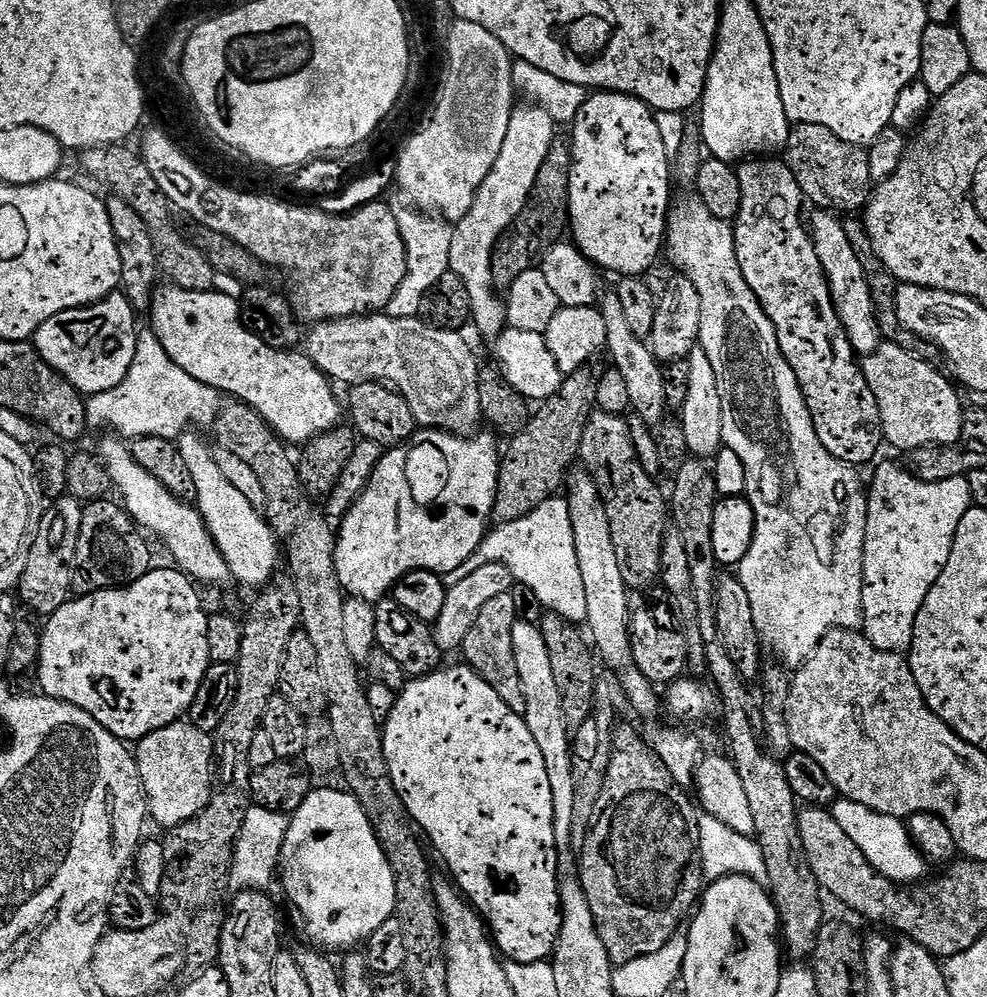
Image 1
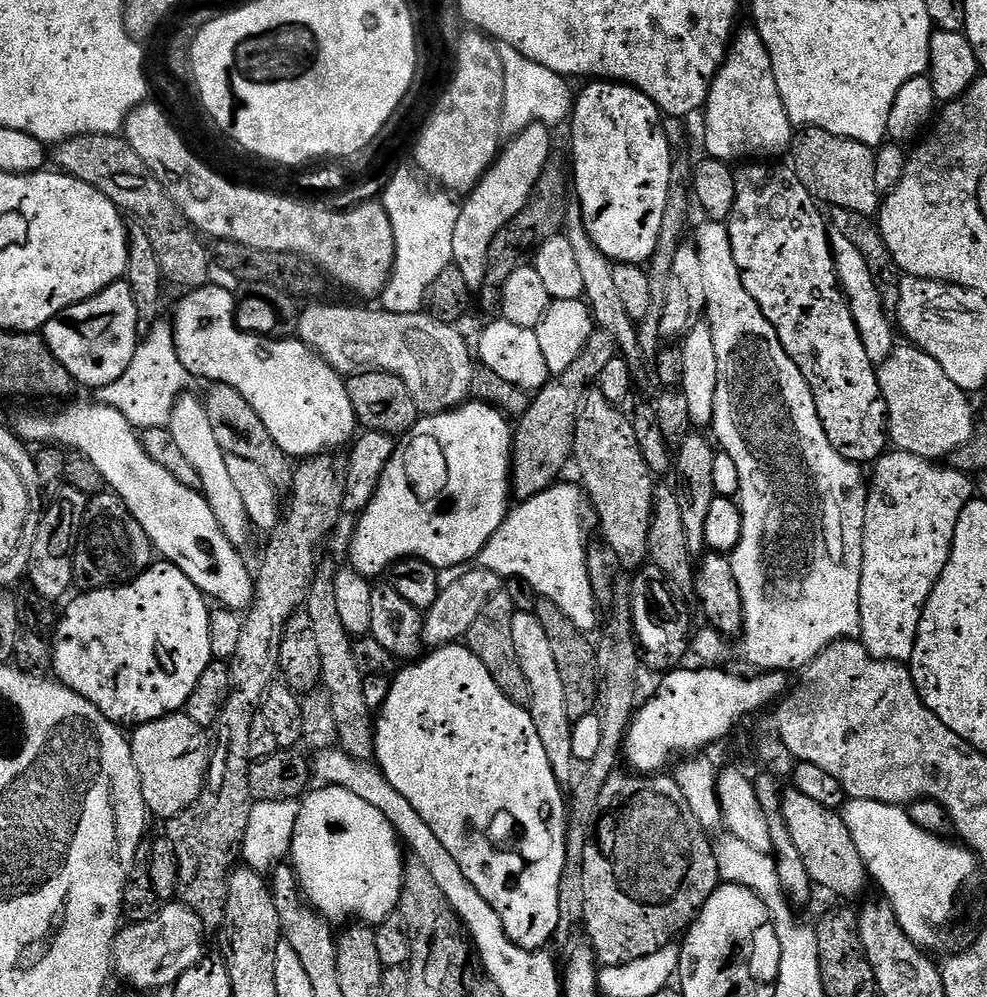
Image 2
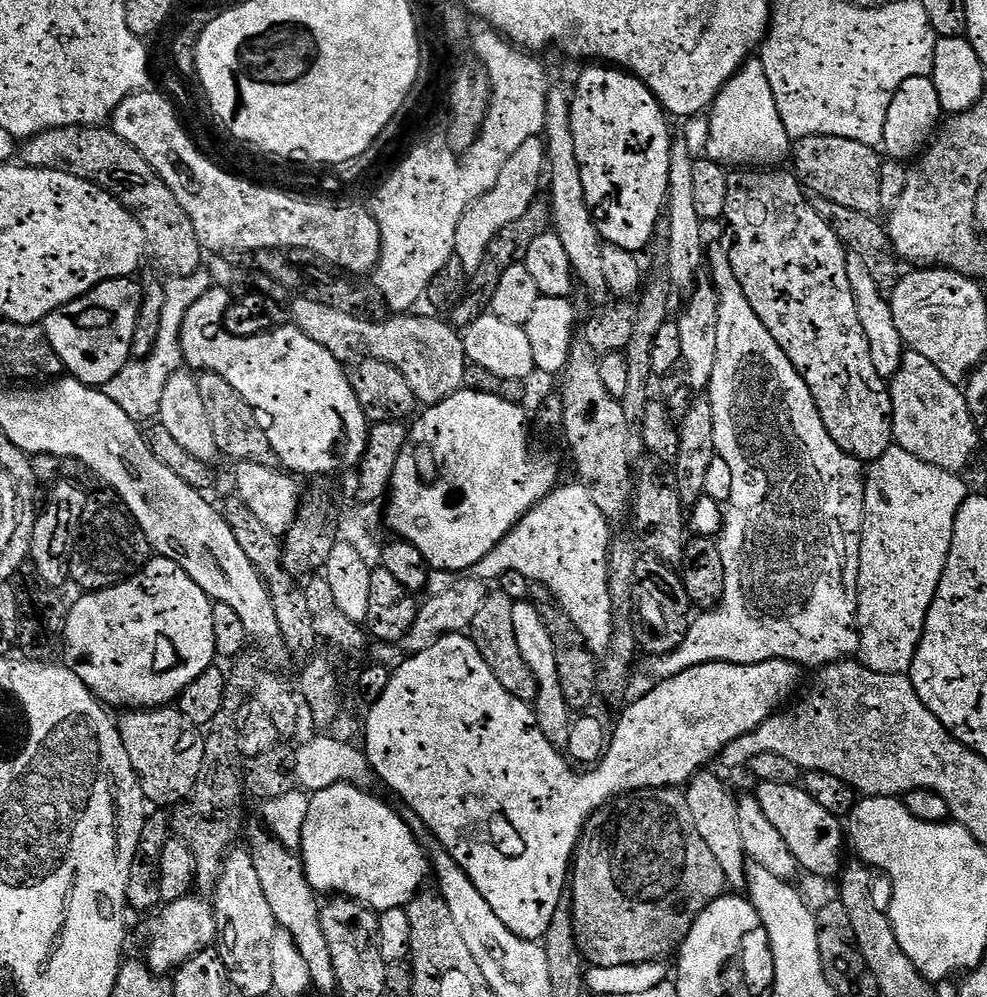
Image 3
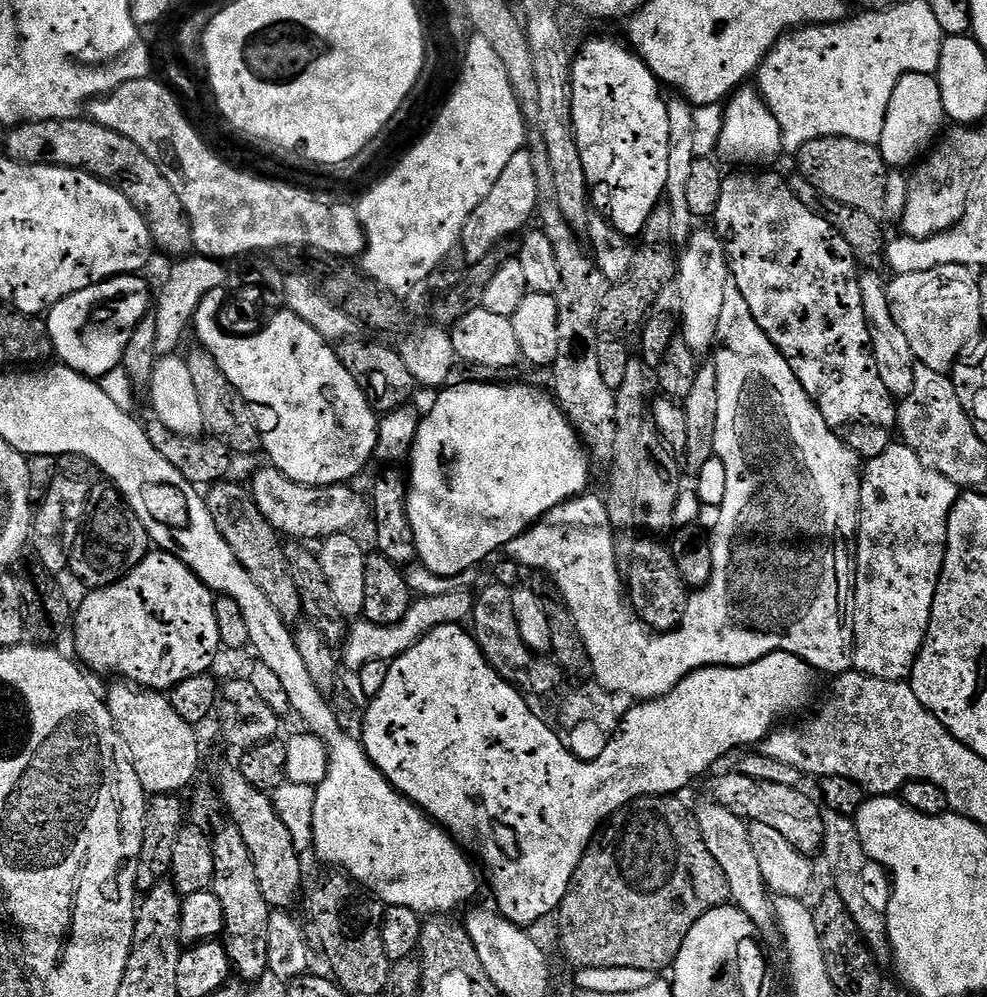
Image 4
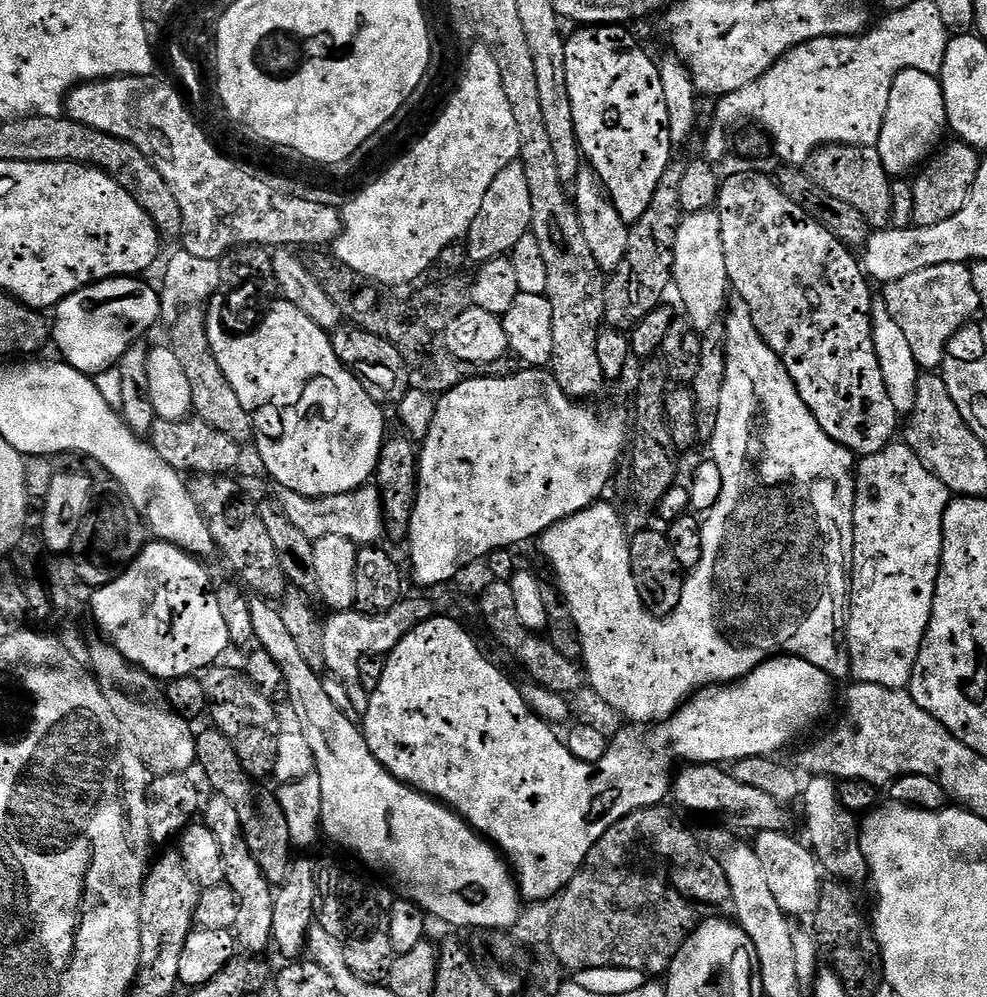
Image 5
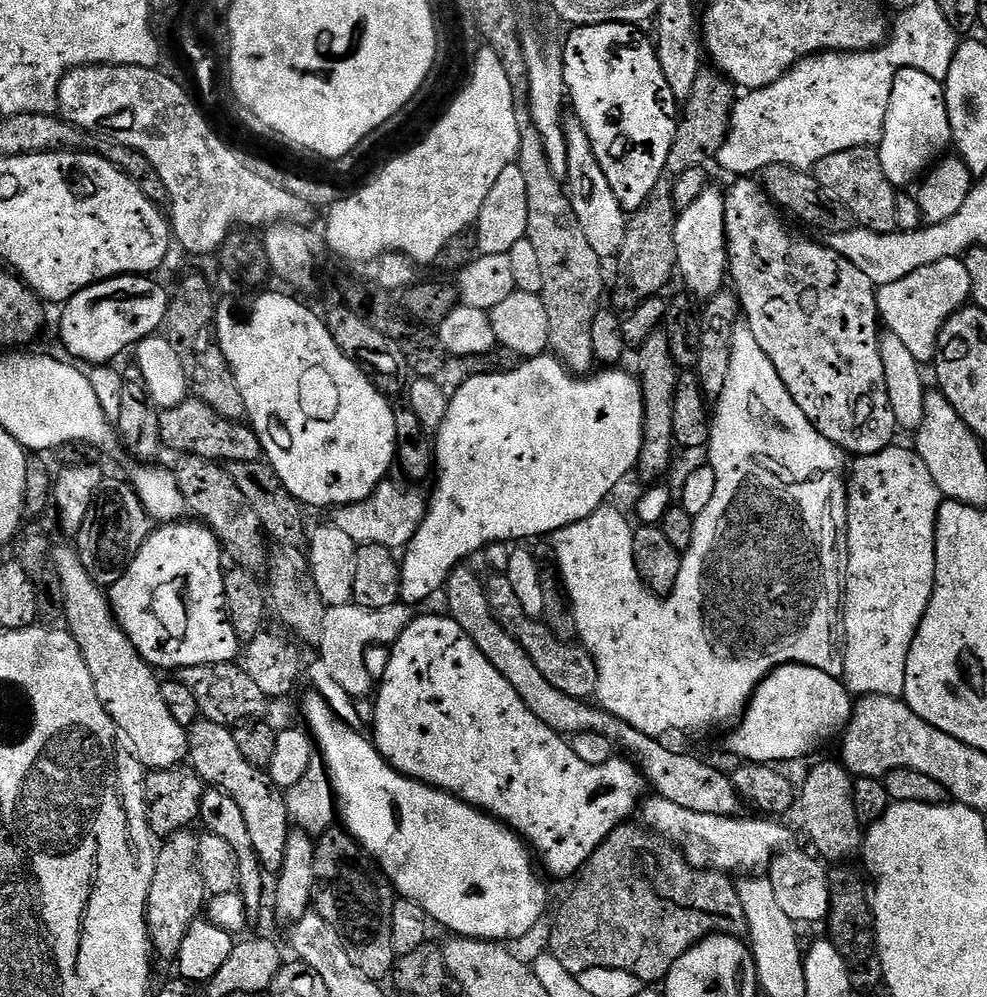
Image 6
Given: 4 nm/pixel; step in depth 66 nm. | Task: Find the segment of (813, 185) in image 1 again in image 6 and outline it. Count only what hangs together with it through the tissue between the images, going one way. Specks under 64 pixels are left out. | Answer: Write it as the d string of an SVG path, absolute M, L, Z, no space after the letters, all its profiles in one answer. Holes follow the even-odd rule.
M875 147L851 148L842 150L838 154L830 154L830 158L822 158L814 169L814 175L818 183L829 192L846 210L850 210L853 221L861 228L868 228L871 232L886 234L897 231L896 226L896 198L897 189L892 187L890 178L886 178L886 170L882 170L880 153Z

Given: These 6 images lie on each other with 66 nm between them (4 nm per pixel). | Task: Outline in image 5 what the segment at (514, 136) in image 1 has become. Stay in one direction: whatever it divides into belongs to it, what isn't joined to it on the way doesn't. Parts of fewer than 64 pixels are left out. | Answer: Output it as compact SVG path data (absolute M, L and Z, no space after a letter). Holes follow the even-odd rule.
M517 162L506 166L506 170L490 182L490 190L486 190L486 198L482 198L482 210L478 218L474 218L466 237L469 261L483 266L492 260L507 257L512 248L518 246L518 238L529 235L531 226L530 182L526 180L526 170Z

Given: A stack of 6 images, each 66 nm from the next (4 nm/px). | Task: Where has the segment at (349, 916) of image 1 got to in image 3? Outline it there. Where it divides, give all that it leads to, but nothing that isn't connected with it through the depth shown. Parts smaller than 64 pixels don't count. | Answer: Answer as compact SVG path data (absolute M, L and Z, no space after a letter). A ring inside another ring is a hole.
M335 784L321 792L311 793L308 809L306 810L306 826L302 826L302 842L298 849L298 855L300 859L304 861L306 878L317 894L332 892L328 894L339 894L341 897L349 900L361 900L366 907L379 914L386 910L394 910L395 908L407 908L410 901L425 887L424 879L430 876L430 857L426 851L425 845L423 843L420 845L419 842L416 841L419 840L417 833L410 830L407 819L405 819L403 815L400 817L386 801L379 800L378 797L371 796L372 794L371 791L363 788L355 788L353 784Z

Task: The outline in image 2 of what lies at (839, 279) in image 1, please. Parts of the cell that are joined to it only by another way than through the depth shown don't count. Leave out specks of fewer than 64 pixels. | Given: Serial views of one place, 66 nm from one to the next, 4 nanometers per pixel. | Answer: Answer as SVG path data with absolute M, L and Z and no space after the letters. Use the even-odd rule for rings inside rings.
M833 231L830 236L832 243L832 257L836 263L836 277L840 279L840 290L848 302L848 309L854 318L858 328L858 334L862 338L862 346L866 346L866 358L874 365L888 358L893 348L897 347L898 340L892 337L894 324L890 319L890 312L884 309L884 300L880 297L880 288L872 277L872 268L868 265L866 257L860 253L861 245L857 242L849 242L842 238L842 234Z

